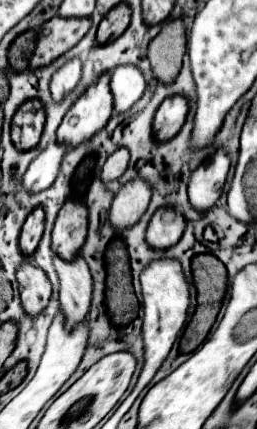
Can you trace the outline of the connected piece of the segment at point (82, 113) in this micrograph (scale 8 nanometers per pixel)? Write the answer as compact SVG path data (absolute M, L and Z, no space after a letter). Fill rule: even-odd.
M111 71L103 73L83 95L73 103L73 107L65 113L63 123L59 125L57 137L69 147L91 139L113 113L113 95L111 95Z

